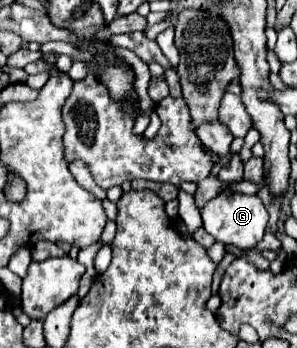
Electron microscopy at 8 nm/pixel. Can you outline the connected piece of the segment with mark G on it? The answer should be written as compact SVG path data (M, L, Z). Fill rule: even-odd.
M221 193L215 199L211 199L203 209L203 227L209 235L215 237L215 241L233 245L239 251L249 251L257 247L257 243L265 235L265 227L269 221L269 215L257 195L241 195L241 193Z

